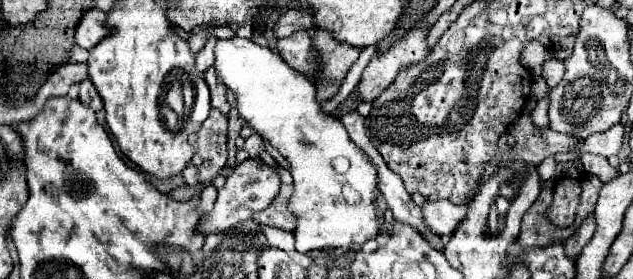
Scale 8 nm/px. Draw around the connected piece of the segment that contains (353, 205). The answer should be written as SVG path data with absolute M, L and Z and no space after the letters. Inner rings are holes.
M239 37L229 39L229 41L219 41L219 43L217 43L217 47L215 47L215 69L217 69L219 79L237 95L237 109L239 109L239 115L249 123L251 129L255 129L261 137L265 137L265 139L271 143L271 147L273 147L275 151L279 151L279 153L287 159L287 163L291 165L289 171L291 171L291 175L293 175L295 193L293 193L293 197L291 197L289 209L299 217L297 227L295 227L295 231L293 231L293 235L295 235L295 249L301 251L301 253L305 253L305 251L311 251L311 249L347 247L347 245L351 245L351 243L353 243L353 245L363 245L365 241L369 241L371 237L375 237L375 235L379 233L377 211L375 211L375 193L373 193L375 187L377 187L377 171L375 171L375 167L371 165L371 159L349 139L349 135L347 135L345 127L341 125L341 121L339 121L337 117L333 117L333 115L329 115L329 113L323 111L323 107L321 107L319 101L317 101L317 85L315 85L307 75L299 73L297 69L291 69L291 65L287 65L287 61L283 61L283 57L281 57L277 51L273 51L271 47L257 45L257 43L253 43L251 39L239 39Z

